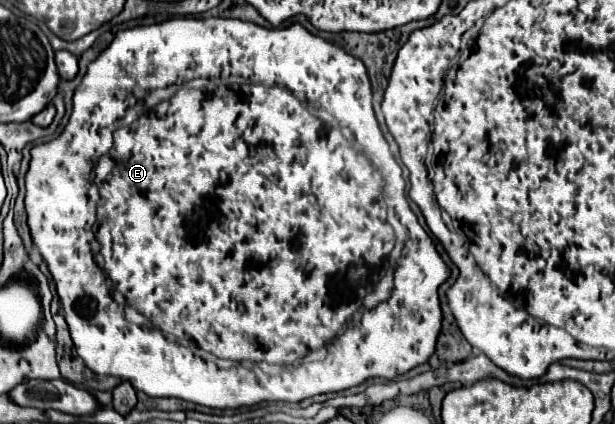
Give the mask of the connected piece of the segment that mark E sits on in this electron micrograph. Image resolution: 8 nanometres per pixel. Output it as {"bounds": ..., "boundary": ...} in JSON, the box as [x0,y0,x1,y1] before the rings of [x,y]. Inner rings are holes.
{"bounds":[25,16,449,408],"boundary":[[[174,16],[161,24],[153,24],[153,26],[139,26],[139,28],[131,28],[131,30],[123,30],[123,32],[119,32],[117,36],[115,36],[115,40],[111,42],[111,46],[99,56],[99,58],[95,58],[91,64],[89,64],[89,70],[87,70],[87,74],[83,76],[83,80],[81,80],[81,84],[77,86],[77,90],[75,90],[75,96],[73,96],[73,112],[71,112],[71,118],[69,118],[69,124],[65,126],[65,130],[61,132],[61,136],[59,138],[55,138],[55,140],[51,140],[51,142],[45,142],[45,144],[39,144],[39,146],[33,146],[31,148],[31,164],[29,164],[29,170],[27,170],[27,174],[25,174],[25,184],[27,184],[27,192],[25,192],[25,210],[27,210],[27,224],[29,224],[29,228],[31,228],[31,236],[33,236],[33,242],[37,244],[37,248],[39,248],[39,252],[41,252],[41,256],[43,256],[43,260],[49,264],[49,270],[51,270],[51,274],[53,274],[53,280],[55,280],[55,286],[57,286],[57,294],[59,294],[59,298],[61,298],[61,308],[63,308],[63,316],[65,316],[65,320],[67,320],[67,324],[69,324],[69,330],[71,330],[71,338],[73,338],[73,342],[75,342],[75,348],[77,348],[77,354],[83,358],[83,362],[85,362],[85,366],[87,368],[91,368],[95,374],[109,374],[109,376],[119,376],[119,378],[123,378],[123,380],[129,380],[131,382],[131,386],[135,388],[135,390],[139,390],[139,392],[145,392],[147,396],[151,396],[151,398],[161,398],[161,396],[173,396],[173,398],[181,398],[181,400],[189,400],[189,402],[195,402],[195,404],[203,404],[203,406],[209,406],[209,408],[241,408],[241,406],[253,406],[253,404],[259,404],[259,402],[269,402],[269,400],[277,400],[277,402],[299,402],[299,400],[303,400],[303,398],[311,398],[311,396],[317,396],[317,394],[325,394],[325,392],[341,392],[341,390],[347,390],[347,388],[353,388],[353,386],[359,386],[361,382],[365,382],[367,378],[395,378],[395,376],[399,376],[399,374],[403,374],[403,372],[407,372],[407,370],[411,370],[411,368],[415,368],[415,366],[419,366],[419,364],[423,364],[423,362],[427,362],[429,360],[429,356],[435,352],[435,340],[437,340],[437,334],[439,334],[439,330],[441,330],[441,308],[439,308],[439,296],[437,296],[437,290],[439,290],[439,284],[443,284],[447,278],[449,278],[449,268],[447,268],[447,264],[441,260],[441,256],[437,254],[437,250],[435,250],[435,244],[433,244],[433,240],[431,240],[431,236],[421,228],[421,224],[417,222],[417,216],[411,212],[411,208],[409,208],[409,204],[407,204],[407,198],[405,198],[405,182],[403,182],[403,176],[401,176],[401,168],[399,168],[399,164],[395,162],[395,158],[391,156],[391,152],[389,152],[389,144],[385,142],[385,138],[383,138],[383,134],[381,134],[381,130],[379,130],[379,124],[377,124],[377,120],[375,120],[375,114],[373,114],[373,106],[371,106],[371,88],[369,88],[371,84],[369,84],[369,80],[367,80],[367,70],[365,70],[365,66],[363,66],[363,62],[359,60],[359,58],[353,58],[353,56],[349,56],[347,52],[343,52],[341,48],[337,48],[337,46],[333,46],[333,44],[329,44],[329,42],[325,42],[323,38],[319,38],[319,36],[313,36],[313,34],[309,34],[305,28],[301,28],[299,24],[293,24],[293,26],[287,26],[287,28],[263,28],[263,26],[257,26],[257,24],[251,24],[251,22],[243,22],[243,20],[233,20],[233,18],[203,18],[203,17],[183,17],[183,16]],[[231,74],[235,74],[237,78],[241,78],[243,82],[241,84],[233,84],[233,86],[217,86],[217,88],[213,88],[213,90],[181,90],[171,102],[163,102],[163,106],[157,106],[157,110],[155,110],[155,116],[141,116],[137,122],[133,122],[131,126],[123,126],[123,128],[119,128],[117,132],[115,132],[115,146],[109,150],[109,154],[105,154],[105,156],[101,156],[99,158],[99,164],[97,164],[97,176],[95,176],[95,160],[97,160],[97,148],[99,148],[99,132],[109,124],[109,122],[113,122],[113,120],[117,120],[117,118],[123,118],[125,116],[125,112],[133,106],[133,104],[137,104],[137,102],[143,102],[147,96],[149,96],[149,92],[153,92],[153,90],[157,90],[157,88],[165,88],[165,86],[171,86],[171,84],[177,84],[177,82],[189,82],[189,80],[193,80],[193,78],[209,78],[209,80],[213,80],[213,78],[221,78],[221,76],[231,76]],[[309,104],[311,106],[315,106],[314,110],[316,112],[316,116],[329,128],[338,128],[341,130],[342,134],[346,138],[346,128],[349,130],[353,130],[353,136],[355,136],[355,146],[357,146],[357,150],[359,152],[365,152],[365,156],[369,156],[369,160],[373,160],[373,166],[381,172],[381,176],[383,176],[383,182],[381,182],[381,176],[379,176],[379,172],[371,166],[371,162],[369,160],[363,160],[363,156],[355,150],[355,148],[351,148],[351,144],[341,136],[341,134],[335,134],[335,138],[329,138],[327,136],[327,132],[321,132],[321,126],[323,124],[319,124],[319,120],[317,118],[313,118],[313,114],[309,112]],[[95,182],[97,182],[97,186],[99,186],[99,194],[101,194],[101,200],[99,200],[99,204],[97,204],[97,218],[99,218],[99,224],[95,226],[95,232],[91,230],[91,226],[89,226],[89,216],[87,216],[87,206],[89,206],[89,194],[91,194],[91,190],[95,190]],[[379,182],[381,182],[381,192],[385,192],[385,202],[387,202],[387,206],[393,206],[393,210],[395,210],[395,214],[397,214],[397,218],[401,220],[401,224],[407,228],[407,232],[409,232],[409,238],[405,240],[405,250],[403,250],[403,254],[401,254],[401,258],[397,260],[397,268],[395,268],[395,288],[393,288],[393,292],[391,292],[391,296],[385,300],[385,302],[381,302],[377,308],[373,308],[373,310],[365,310],[363,312],[363,316],[361,316],[361,320],[359,322],[347,322],[353,314],[355,314],[355,310],[359,310],[361,308],[361,266],[379,266],[381,264],[381,260],[385,260],[385,256],[391,252],[391,248],[393,248],[393,244],[395,244],[395,234],[393,234],[393,228],[387,224],[387,206],[385,206],[385,202],[383,202],[383,198],[381,198],[381,194],[379,194]],[[95,234],[97,234],[97,238],[99,238],[99,242],[101,242],[101,254],[103,254],[103,258],[105,258],[105,270],[107,270],[107,274],[109,274],[109,278],[113,280],[113,284],[115,284],[115,288],[117,290],[121,290],[123,294],[125,294],[125,298],[127,298],[127,302],[133,306],[133,308],[137,308],[141,314],[145,314],[145,316],[149,316],[149,320],[155,324],[155,326],[151,326],[149,330],[145,330],[145,328],[141,328],[141,326],[137,326],[137,324],[131,324],[131,322],[127,322],[125,320],[125,314],[123,314],[123,308],[111,298],[111,292],[109,292],[109,286],[107,286],[107,278],[105,278],[105,274],[99,270],[99,266],[97,266],[97,262],[93,260],[93,250],[91,250],[91,242],[95,242],[97,238],[95,238]],[[167,332],[169,334],[173,334],[173,336],[177,336],[177,338],[187,338],[180,339],[178,342],[175,340],[171,340],[171,338],[167,338]],[[191,342],[195,342],[197,346],[201,346],[203,350],[207,350],[207,352],[213,352],[215,356],[219,356],[219,358],[225,358],[225,360],[233,360],[233,366],[229,366],[229,368],[221,368],[221,366],[217,366],[217,364],[213,364],[213,362],[207,362],[207,360],[203,360],[208,356],[207,353],[198,352],[199,347],[196,346],[196,354],[195,354],[195,345]],[[325,346],[325,350],[321,350],[321,354],[317,354],[317,356],[307,356],[309,352],[315,352],[315,350],[319,350],[319,348],[323,348]],[[257,362],[269,362],[269,364],[277,364],[277,366],[281,366],[281,372],[279,374],[267,374]]]}

